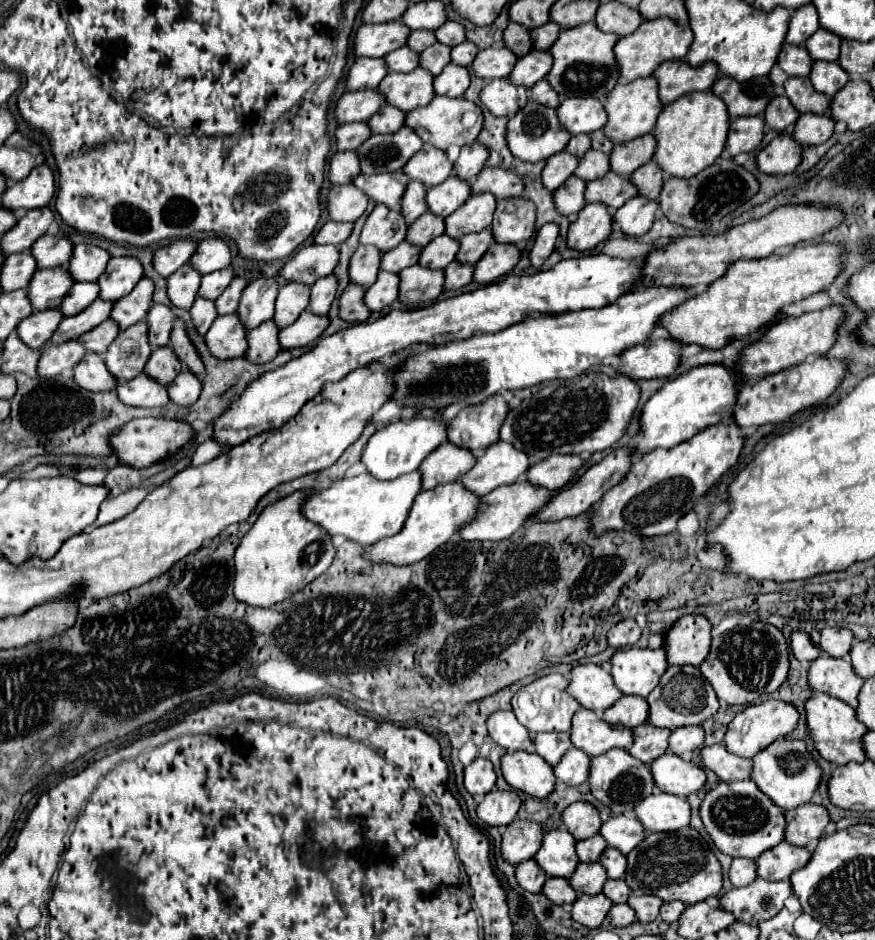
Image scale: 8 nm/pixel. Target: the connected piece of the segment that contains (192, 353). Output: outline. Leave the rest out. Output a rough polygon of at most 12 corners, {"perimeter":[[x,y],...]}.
{"perimeter":[[182,319],[174,321],[170,345],[194,375],[206,377],[198,349]]}

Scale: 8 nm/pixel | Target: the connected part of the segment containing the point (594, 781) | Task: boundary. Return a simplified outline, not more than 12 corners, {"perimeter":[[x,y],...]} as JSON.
{"perimeter":[[612,749],[592,757],[592,795],[634,815],[656,793],[650,767]]}

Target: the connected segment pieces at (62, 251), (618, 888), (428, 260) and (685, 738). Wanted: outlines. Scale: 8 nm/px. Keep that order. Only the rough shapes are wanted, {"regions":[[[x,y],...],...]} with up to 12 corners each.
{"regions":[[[62,233],[32,247],[38,267],[68,265],[74,243]],[[608,879],[604,895],[612,903],[628,903],[630,889],[624,879]],[[440,235],[424,247],[420,263],[444,269],[460,251],[458,239]],[[674,729],[670,751],[688,759],[704,747],[704,729]]]}

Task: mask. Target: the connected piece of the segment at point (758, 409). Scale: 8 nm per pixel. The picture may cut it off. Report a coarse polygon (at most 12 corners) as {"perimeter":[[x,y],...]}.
{"perimeter":[[818,357],[738,391],[742,429],[780,423],[834,393],[846,367]]}

